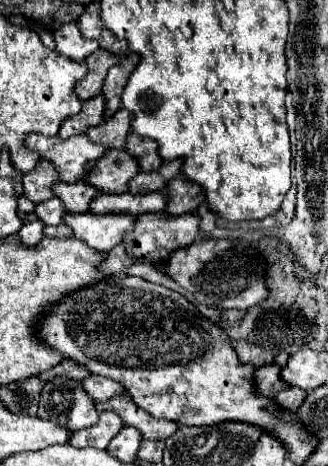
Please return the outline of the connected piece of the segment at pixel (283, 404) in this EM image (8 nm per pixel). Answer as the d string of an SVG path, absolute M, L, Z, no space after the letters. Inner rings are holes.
M286 388L286 390L282 390L282 392L278 392L274 396L274 402L282 410L296 412L296 404L304 402L304 390L300 390L300 388Z

